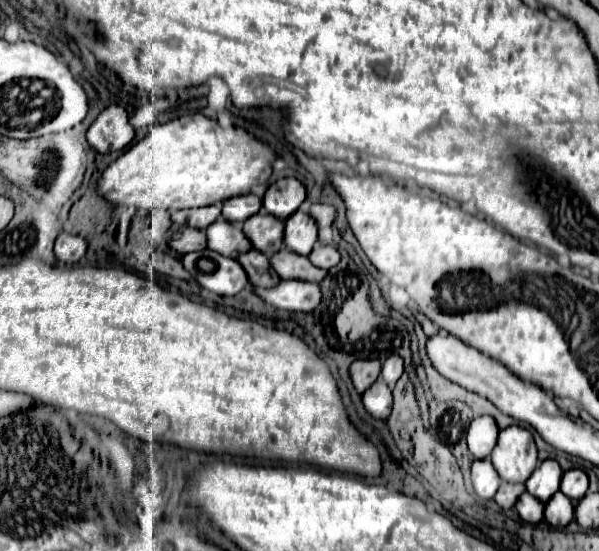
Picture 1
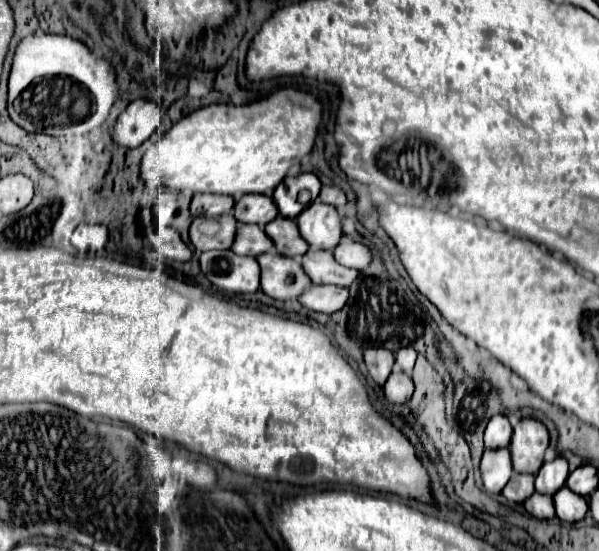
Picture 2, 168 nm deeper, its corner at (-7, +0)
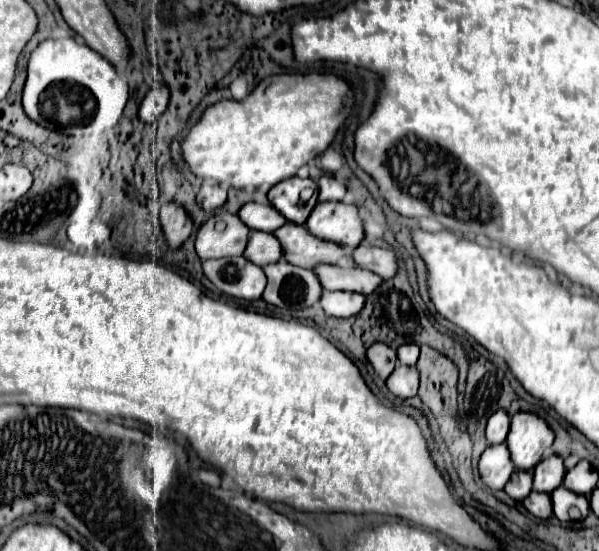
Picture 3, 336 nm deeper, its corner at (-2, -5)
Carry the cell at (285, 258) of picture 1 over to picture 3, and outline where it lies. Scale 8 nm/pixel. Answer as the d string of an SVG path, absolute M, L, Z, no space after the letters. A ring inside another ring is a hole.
M317 264L313 274L325 290L349 290L367 294L381 284L381 278L377 274L343 264Z

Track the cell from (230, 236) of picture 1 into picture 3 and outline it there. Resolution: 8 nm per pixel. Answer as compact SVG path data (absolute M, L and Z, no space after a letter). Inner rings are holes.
M251 232L243 256L259 266L271 264L281 258L279 240L275 240L275 236L267 234L267 232Z

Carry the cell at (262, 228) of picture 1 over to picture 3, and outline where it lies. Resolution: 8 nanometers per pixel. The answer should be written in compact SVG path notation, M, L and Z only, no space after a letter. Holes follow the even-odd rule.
M287 222L281 228L277 228L273 232L273 236L281 242L283 258L289 264L303 266L309 270L319 262L333 262L335 264L345 256L343 246L319 240L319 238L311 236L305 226L299 226L293 222Z

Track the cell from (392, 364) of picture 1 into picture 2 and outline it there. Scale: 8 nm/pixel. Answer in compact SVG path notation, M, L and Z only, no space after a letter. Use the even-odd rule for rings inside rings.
M404 347L404 349L400 349L398 353L396 353L396 363L402 367L402 371L404 373L412 373L412 367L414 367L414 363L416 363L416 349L412 349L412 347Z

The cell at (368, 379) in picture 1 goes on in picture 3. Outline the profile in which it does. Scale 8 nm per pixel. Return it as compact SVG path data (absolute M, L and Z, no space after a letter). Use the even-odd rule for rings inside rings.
M373 344L369 350L367 350L367 360L371 362L373 370L379 374L381 380L387 380L389 374L393 372L393 366L395 366L395 352L391 348L387 348L385 344Z

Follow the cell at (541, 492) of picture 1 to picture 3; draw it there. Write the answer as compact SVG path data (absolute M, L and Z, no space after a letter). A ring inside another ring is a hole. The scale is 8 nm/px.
M555 454L543 458L535 470L533 470L533 490L535 492L545 492L551 494L557 486L561 486L565 476L565 466L563 460Z

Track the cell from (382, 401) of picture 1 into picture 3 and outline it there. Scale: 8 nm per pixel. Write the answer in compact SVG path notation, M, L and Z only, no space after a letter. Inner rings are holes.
M397 366L395 372L387 378L387 388L391 390L391 394L395 394L397 398L411 398L417 394L419 388L419 376L415 372L415 368L407 368L407 366Z

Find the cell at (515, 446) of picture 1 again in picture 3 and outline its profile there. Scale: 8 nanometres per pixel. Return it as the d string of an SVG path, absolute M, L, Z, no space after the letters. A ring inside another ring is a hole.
M519 412L511 418L507 448L515 468L531 472L553 444L553 430L535 414Z

